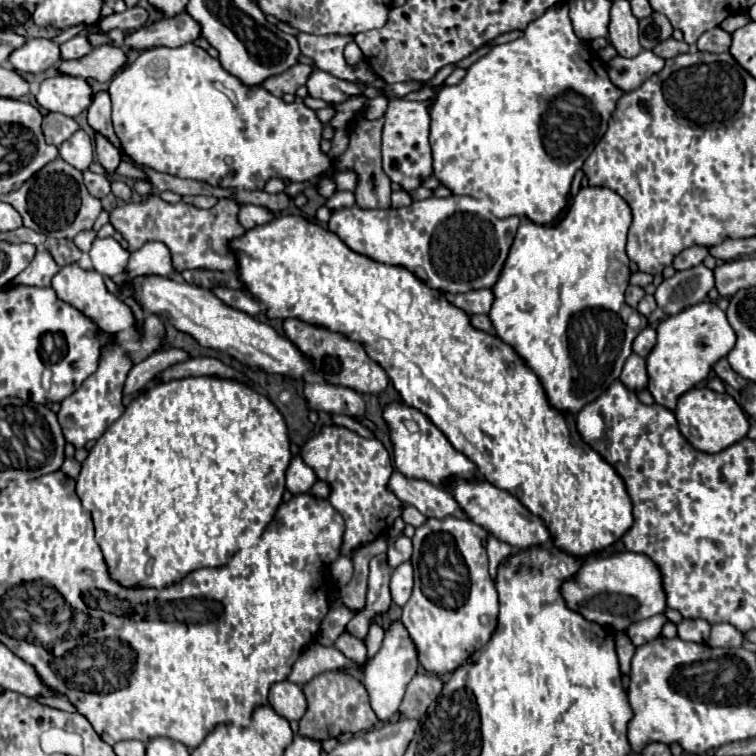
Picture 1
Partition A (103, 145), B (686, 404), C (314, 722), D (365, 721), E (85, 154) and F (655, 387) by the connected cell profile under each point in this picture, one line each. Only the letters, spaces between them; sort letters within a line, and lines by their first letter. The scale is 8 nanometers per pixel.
A
B
C D
E
F

